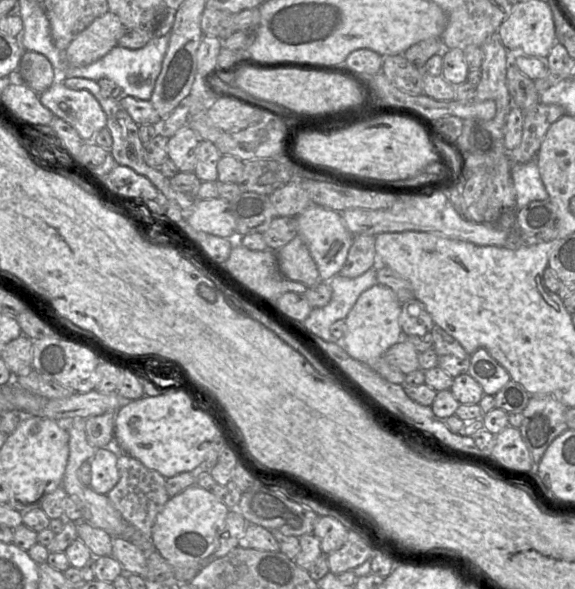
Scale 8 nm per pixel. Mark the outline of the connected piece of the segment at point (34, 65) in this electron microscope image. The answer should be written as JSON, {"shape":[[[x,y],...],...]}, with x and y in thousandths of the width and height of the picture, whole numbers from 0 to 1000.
{"shape":[[[59,87],[42,88],[31,124],[38,139],[64,160],[75,158],[101,136],[101,126],[82,97]]]}

